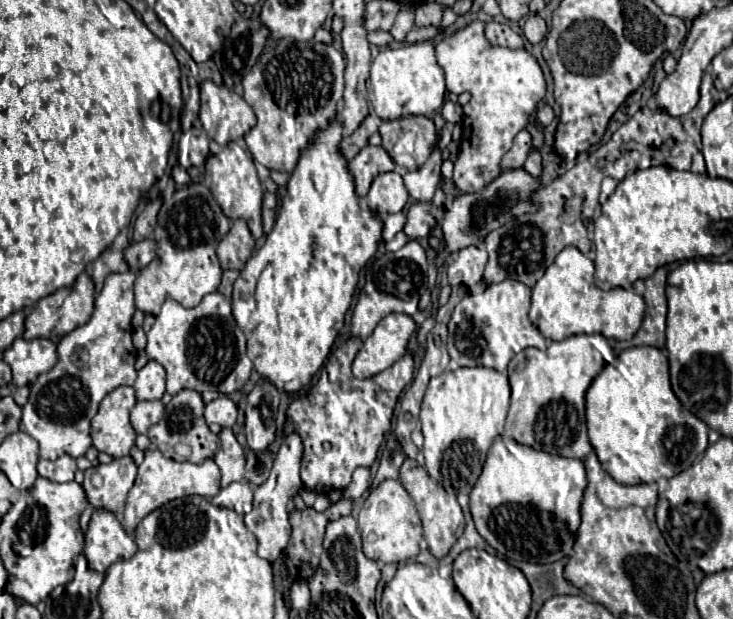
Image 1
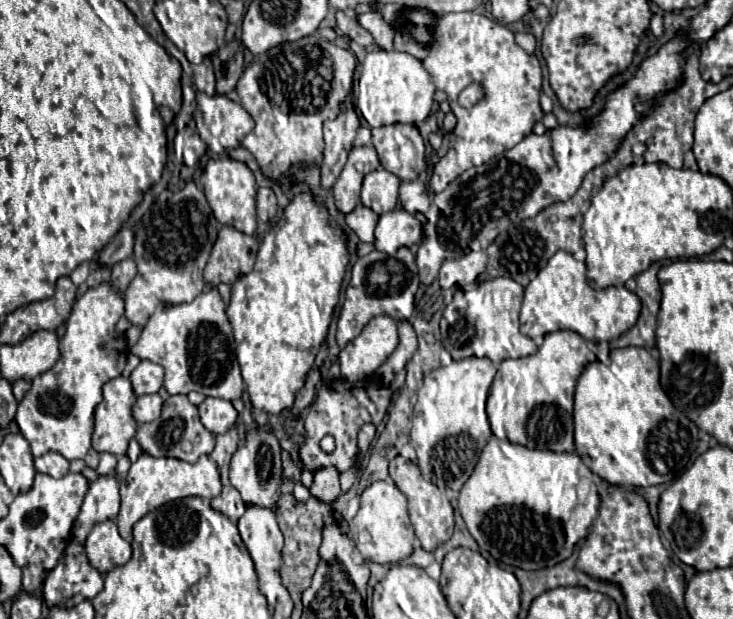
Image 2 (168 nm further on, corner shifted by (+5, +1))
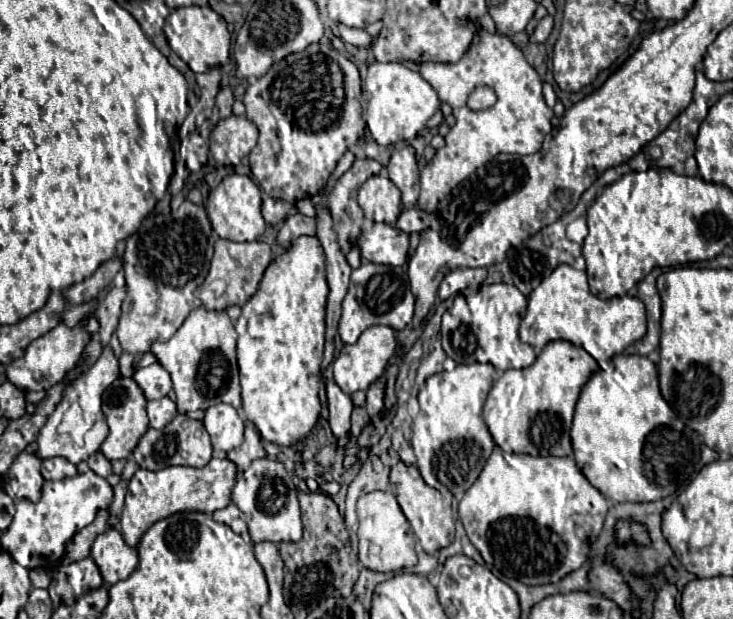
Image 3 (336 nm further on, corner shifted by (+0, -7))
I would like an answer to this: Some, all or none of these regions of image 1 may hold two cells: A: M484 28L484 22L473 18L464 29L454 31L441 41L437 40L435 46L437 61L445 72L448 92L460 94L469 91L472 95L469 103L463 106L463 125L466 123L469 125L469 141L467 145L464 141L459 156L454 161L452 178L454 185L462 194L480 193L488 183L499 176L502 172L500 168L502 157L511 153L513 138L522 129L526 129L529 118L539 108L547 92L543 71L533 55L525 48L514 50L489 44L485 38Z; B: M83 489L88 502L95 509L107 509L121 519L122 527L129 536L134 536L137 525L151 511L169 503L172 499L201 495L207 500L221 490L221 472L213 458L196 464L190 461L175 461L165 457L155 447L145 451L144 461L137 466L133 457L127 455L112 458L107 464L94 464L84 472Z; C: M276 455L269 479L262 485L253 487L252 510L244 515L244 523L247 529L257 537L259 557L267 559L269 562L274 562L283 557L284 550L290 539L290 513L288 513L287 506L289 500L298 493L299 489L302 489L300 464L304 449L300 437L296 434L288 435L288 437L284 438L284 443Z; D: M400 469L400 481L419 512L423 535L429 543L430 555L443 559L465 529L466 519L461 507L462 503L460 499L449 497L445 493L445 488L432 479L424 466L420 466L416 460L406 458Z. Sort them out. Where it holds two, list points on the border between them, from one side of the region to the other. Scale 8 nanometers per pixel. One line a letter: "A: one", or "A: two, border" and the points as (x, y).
A: one
B: two, border (138, 466), (128, 492), (120, 517)
C: one
D: one

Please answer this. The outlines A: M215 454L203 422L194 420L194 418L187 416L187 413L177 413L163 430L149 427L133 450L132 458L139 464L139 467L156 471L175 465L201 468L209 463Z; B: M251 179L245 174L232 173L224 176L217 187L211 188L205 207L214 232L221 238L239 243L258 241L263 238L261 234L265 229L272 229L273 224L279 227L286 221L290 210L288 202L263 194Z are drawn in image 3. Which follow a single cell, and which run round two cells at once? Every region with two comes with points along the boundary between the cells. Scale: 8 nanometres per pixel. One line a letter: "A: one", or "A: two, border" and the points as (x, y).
A: one
B: two, border (263, 194), (261, 196), (260, 212), (269, 227)

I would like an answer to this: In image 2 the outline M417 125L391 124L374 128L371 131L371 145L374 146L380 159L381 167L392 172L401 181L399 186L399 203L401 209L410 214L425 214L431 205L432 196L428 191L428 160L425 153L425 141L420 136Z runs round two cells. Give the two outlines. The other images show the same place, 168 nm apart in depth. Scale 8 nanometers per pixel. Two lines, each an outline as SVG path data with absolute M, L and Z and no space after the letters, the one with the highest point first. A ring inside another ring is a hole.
M391 124L374 128L371 131L371 145L374 146L380 159L381 167L392 172L401 182L412 182L420 177L422 171L428 170L425 153L425 141L420 136L417 125Z
M428 170L422 171L420 177L412 182L401 182L399 186L399 203L401 209L410 214L425 214L431 205L432 196L428 191Z

